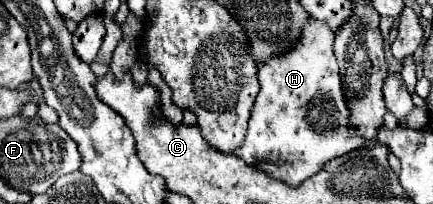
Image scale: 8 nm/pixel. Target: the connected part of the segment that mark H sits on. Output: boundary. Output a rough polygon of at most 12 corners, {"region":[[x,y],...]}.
{"region":[[330,28],[260,66],[238,156],[292,186],[362,148]]}

